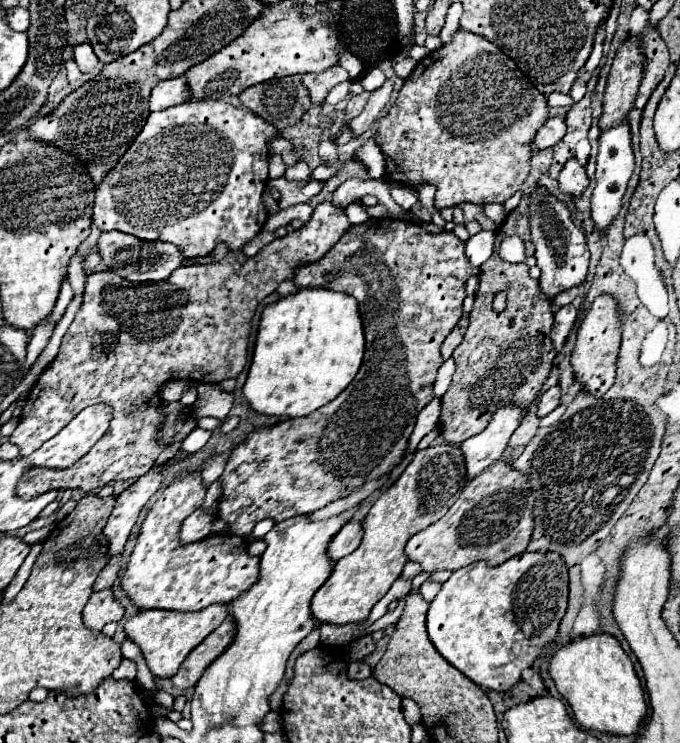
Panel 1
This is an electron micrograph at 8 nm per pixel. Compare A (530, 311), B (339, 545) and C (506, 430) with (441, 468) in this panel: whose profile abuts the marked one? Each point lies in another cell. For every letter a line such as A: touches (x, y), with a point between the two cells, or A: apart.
A: touches (453, 444)
B: touches (356, 548)
C: touches (464, 462)

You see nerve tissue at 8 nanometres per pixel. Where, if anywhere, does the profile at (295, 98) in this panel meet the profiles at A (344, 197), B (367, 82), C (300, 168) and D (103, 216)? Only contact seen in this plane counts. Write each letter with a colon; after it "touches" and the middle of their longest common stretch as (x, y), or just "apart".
A: apart
B: apart
C: apart
D: touches (262, 118)

